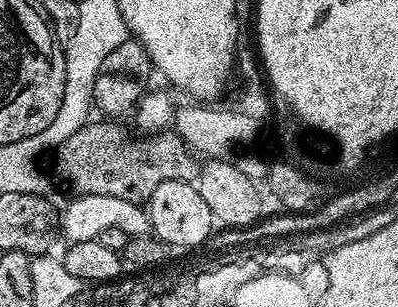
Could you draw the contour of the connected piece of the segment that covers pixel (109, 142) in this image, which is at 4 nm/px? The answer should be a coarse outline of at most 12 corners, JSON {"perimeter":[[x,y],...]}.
{"perimeter":[[90,121],[55,150],[79,195],[147,204],[161,182],[197,182],[173,129],[134,138]]}

